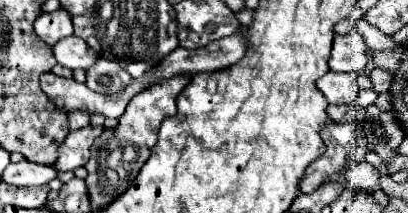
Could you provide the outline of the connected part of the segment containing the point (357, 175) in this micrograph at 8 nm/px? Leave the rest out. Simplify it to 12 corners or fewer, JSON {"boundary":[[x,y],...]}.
{"boundary":[[348,162],[344,177],[355,189],[373,189],[379,171],[369,163]]}

